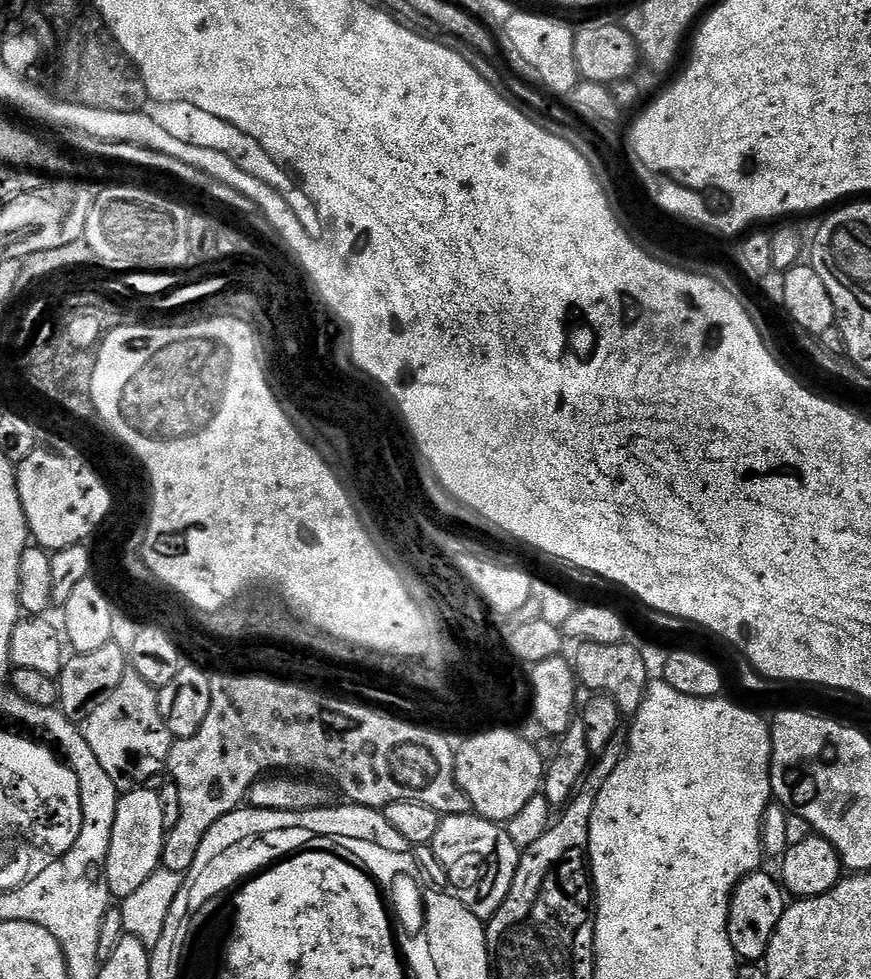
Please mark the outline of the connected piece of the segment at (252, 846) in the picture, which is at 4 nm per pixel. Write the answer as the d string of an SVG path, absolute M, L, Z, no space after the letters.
M276 828L273 832L266 832L262 836L256 836L252 840L246 840L244 844L240 844L240 848L234 848L232 852L246 852L244 860L234 860L234 864L246 864L246 870L254 870L254 868L264 868L264 876L268 876L268 872L276 872L276 868L280 868L280 864L288 864L288 860L296 860L296 852L304 852L304 844L312 844L312 840L324 840L324 844L336 844L336 848L344 848L344 852L348 852L348 856L352 856L352 860L356 860L356 864L352 864L352 868L356 868L356 872L364 869L360 876L364 876L364 880L375 880L377 882L391 882L394 877L406 877L410 874L409 869L403 865L404 858L401 853L390 853L382 851L378 848L376 842L369 840L360 840L360 836L328 836L328 832L312 832L310 830L302 830L301 828Z

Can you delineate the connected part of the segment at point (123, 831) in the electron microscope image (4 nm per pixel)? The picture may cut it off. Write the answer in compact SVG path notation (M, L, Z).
M141 786L133 792L125 792L118 802L118 814L114 818L114 834L110 838L110 854L106 858L106 882L117 901L123 902L128 895L141 889L142 884L161 867L160 859L164 849L164 804L152 786Z

